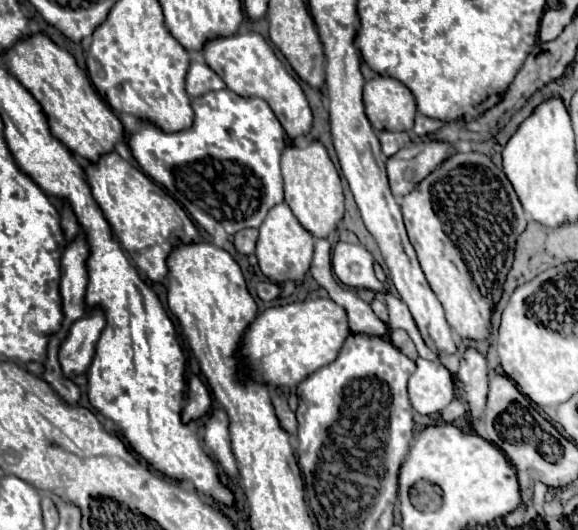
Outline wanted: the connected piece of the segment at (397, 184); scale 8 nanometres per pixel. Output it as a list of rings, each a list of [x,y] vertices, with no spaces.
[[[429,140],[421,144],[409,144],[399,150],[399,154],[387,158],[387,178],[395,198],[411,192],[415,184],[431,174],[447,156],[451,156],[451,152],[453,148],[449,144]]]

